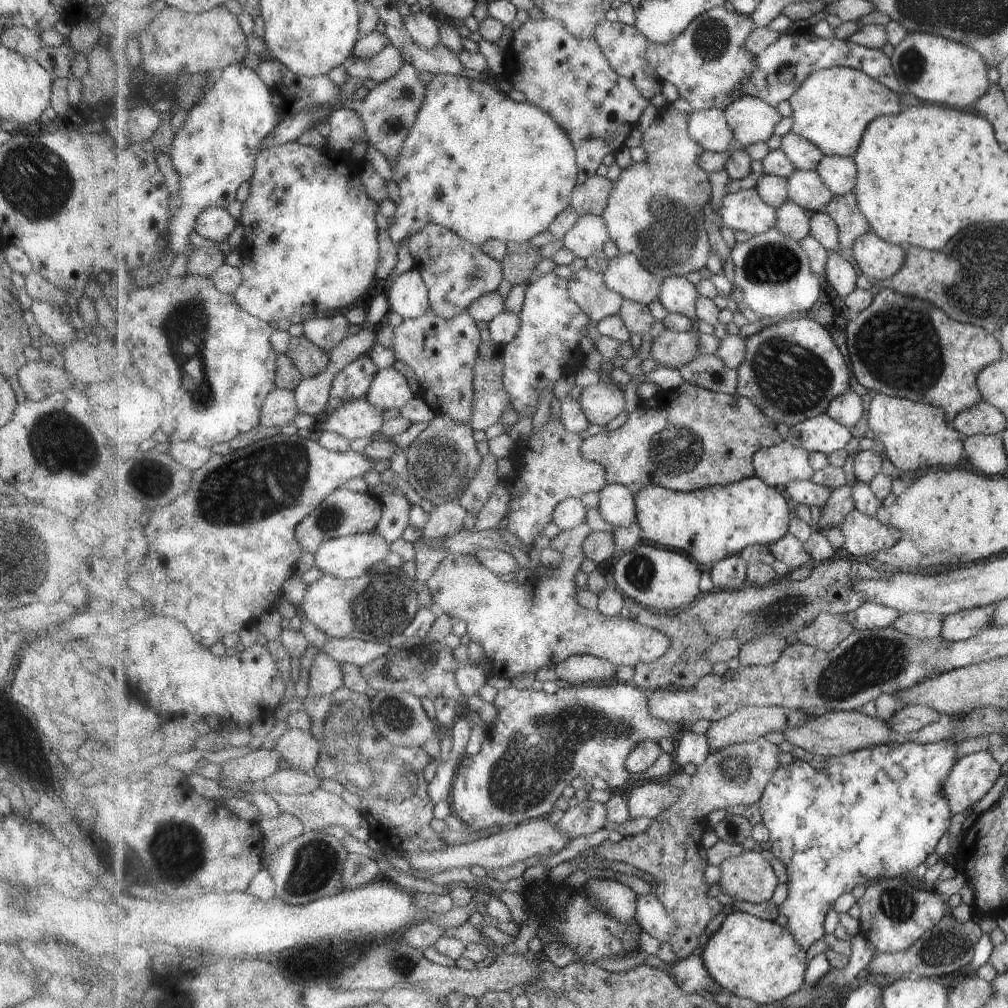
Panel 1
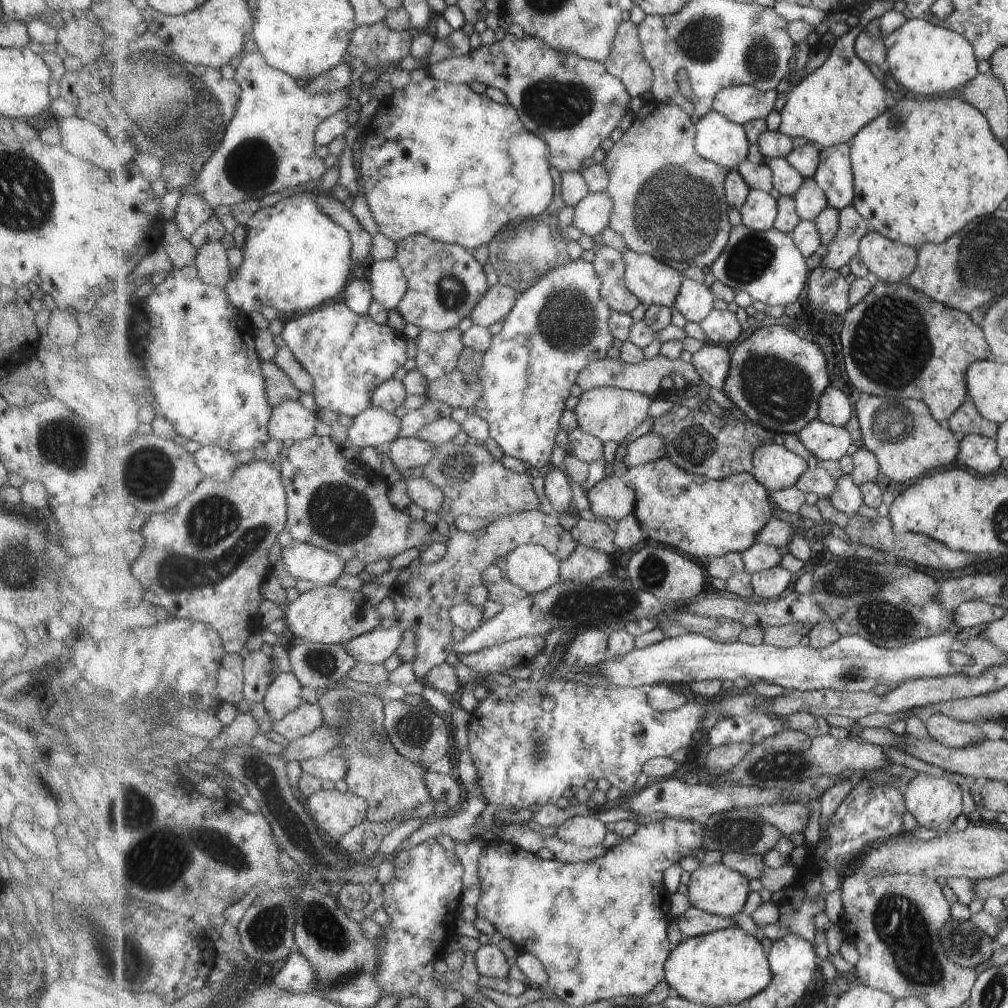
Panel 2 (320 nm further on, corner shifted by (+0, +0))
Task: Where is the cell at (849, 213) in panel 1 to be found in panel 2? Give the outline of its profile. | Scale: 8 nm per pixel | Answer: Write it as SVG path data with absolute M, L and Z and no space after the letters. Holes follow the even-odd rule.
M855 206L842 209L839 214L839 231L833 244L821 251L821 265L839 270L860 255L861 240L870 233L868 223Z

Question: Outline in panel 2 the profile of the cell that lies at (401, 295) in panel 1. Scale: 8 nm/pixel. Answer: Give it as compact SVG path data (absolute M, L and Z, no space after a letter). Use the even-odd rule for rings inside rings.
M396 259L372 261L366 278L370 280L374 301L387 310L396 310L408 290L408 281Z

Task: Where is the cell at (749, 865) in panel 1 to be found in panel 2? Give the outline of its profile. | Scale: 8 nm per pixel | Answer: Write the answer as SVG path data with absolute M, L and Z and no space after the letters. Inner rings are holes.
M714 864L710 866L701 865L690 875L688 887L688 902L692 907L701 911L722 915L725 917L734 917L736 913L742 913L743 906L749 896L749 879L742 873L728 868L725 864Z

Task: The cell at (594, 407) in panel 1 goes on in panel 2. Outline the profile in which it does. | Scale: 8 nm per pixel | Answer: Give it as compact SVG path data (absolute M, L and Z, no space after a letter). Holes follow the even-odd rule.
M596 387L583 392L579 397L580 401L574 408L579 428L603 443L619 443L633 434L649 418L649 404L654 399L641 392L616 387Z

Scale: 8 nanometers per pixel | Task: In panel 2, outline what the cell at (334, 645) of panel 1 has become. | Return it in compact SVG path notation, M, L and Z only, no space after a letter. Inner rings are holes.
M400 625L388 629L380 627L347 642L346 650L360 663L383 665L383 662L396 654L401 647L404 632Z

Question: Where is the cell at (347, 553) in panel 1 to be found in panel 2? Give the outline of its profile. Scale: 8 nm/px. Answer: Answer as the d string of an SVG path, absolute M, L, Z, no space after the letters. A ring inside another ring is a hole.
M292 542L291 545L282 549L282 562L293 577L298 580L311 581L315 586L331 585L345 570L345 560L342 557L314 545L301 542Z

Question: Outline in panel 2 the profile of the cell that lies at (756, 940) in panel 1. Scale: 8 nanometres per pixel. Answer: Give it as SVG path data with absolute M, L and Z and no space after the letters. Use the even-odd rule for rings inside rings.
M737 927L684 938L666 963L665 981L672 994L705 1007L745 1004L773 980L769 954L765 954L761 942Z

